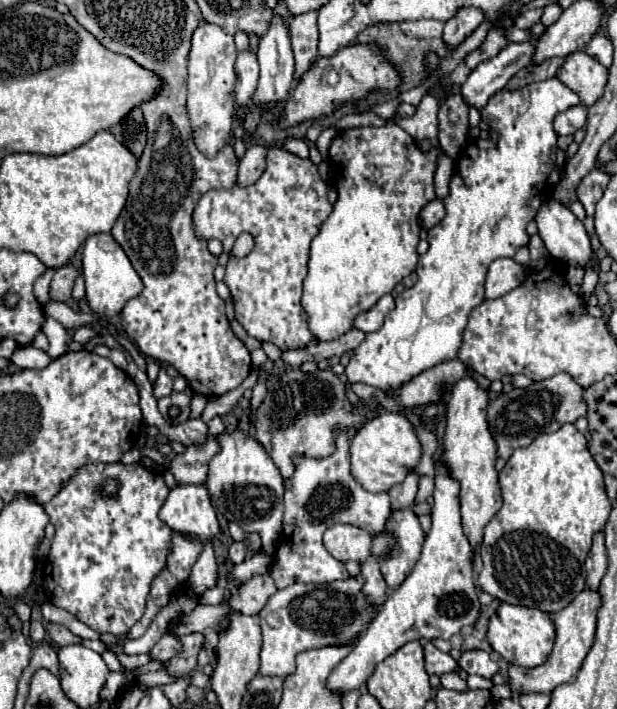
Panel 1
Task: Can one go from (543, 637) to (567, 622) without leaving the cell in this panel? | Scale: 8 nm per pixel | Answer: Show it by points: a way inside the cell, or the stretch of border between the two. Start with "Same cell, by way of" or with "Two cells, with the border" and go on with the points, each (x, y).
Two cells, with the border (510, 665), (520, 666), (520, 668), (529, 670), (546, 662), (555, 644), (555, 626), (551, 615)

